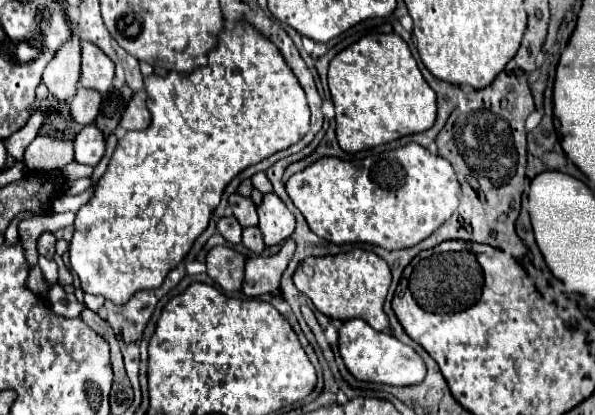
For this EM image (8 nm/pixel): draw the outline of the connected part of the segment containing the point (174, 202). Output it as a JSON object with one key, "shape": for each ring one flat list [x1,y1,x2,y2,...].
{"shape":[[237,23,233,29,223,29,223,33,219,35,217,49,213,49,209,53,207,67,199,67,191,73,171,71,167,77,159,77,159,75,145,77,145,89,149,95,147,107,153,117,151,125,145,131,129,131,119,139,117,149,111,157,111,163,109,163,105,175,99,179,91,201,85,207,81,207,77,213,75,235,69,245,71,269,79,275,81,289,91,295,103,295,107,301,111,301,115,305,125,305,137,291,161,287,159,283,163,283,163,279,169,275,169,271,175,269,185,259,185,255,191,251,195,239,207,229,209,217,215,211,215,207,219,205,221,195,223,195,225,187,231,183,231,179,235,175,239,175,243,169,271,157,277,151,291,147,307,133,307,127,309,127,309,107,307,107,303,89,299,87,299,81,295,79,295,75,291,75,291,69,287,67,287,63,283,63,283,55,279,55,279,51,275,51,275,45,267,43,267,39,263,39,263,35,259,35,259,31,253,31,253,27,245,27,245,23]]}

